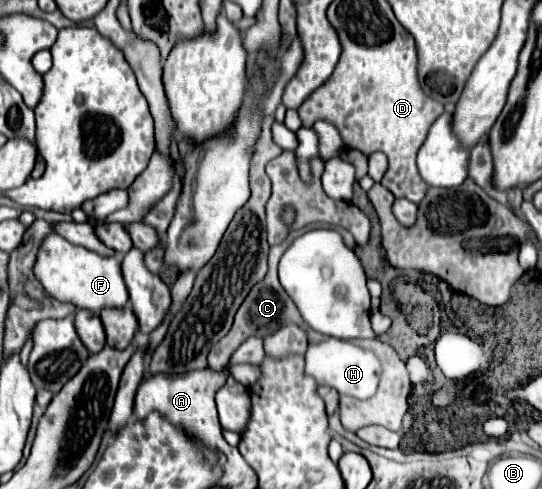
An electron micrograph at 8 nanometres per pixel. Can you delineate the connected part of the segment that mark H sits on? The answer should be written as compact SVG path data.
M328 339L316 345L310 345L306 351L304 375L312 377L318 385L328 385L340 395L352 395L356 399L368 399L378 389L380 379L380 361L372 351L364 351L352 343L340 339Z

